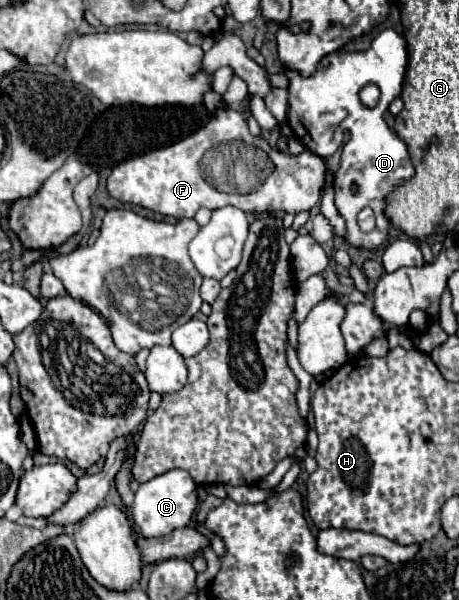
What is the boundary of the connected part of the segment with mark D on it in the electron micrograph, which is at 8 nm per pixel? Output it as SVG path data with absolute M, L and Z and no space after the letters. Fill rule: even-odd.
M394 32L394 38L390 40L378 36L368 50L334 52L328 58L328 68L320 68L318 64L316 72L306 78L300 72L284 67L284 73L288 77L288 124L306 146L306 150L320 158L332 156L342 146L342 127L348 129L350 138L341 148L340 166L334 174L336 206L346 220L350 246L378 248L388 234L388 220L384 224L384 198L400 184L400 180L414 174L408 150L402 150L406 148L406 144L388 128L382 118L388 104L400 96L404 84L408 64L406 38L398 32ZM370 82L378 84L382 92L380 104L376 108L364 108L358 100L358 92ZM298 122L306 132L298 132ZM352 186L356 186L356 192L352 190ZM364 206L370 206L376 214L376 228L372 232L362 232L356 224L356 216Z

